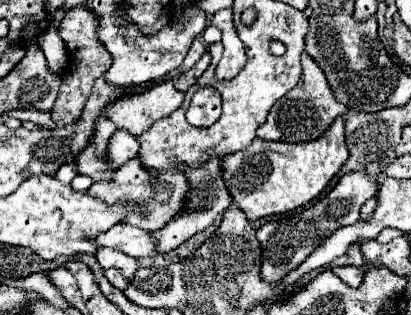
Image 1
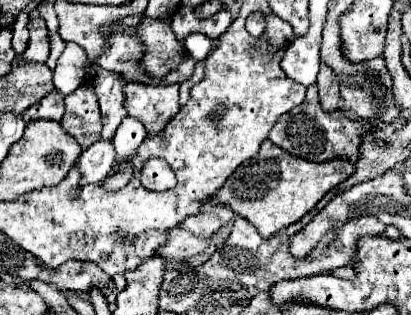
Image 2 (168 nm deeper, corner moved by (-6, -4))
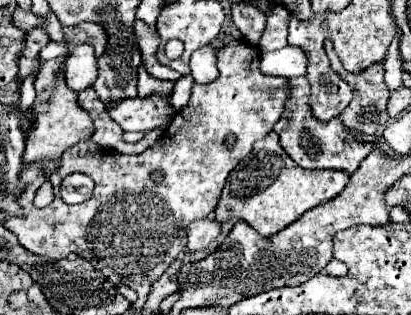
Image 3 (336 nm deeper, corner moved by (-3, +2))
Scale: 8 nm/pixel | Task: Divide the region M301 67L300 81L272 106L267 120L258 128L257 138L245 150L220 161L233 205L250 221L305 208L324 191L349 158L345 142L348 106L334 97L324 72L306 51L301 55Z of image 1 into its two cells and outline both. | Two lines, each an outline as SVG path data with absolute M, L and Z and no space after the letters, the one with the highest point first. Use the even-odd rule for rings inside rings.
M306 51L301 55L301 67L300 81L272 106L267 120L258 128L258 138L288 143L312 142L320 138L337 117L349 113L348 106L334 97L324 72Z
M339 116L320 138L312 142L275 142L257 137L248 148L240 150L240 153L223 157L220 161L220 168L222 168L222 178L226 183L226 188L232 196L233 205L240 208L248 220L256 221L274 215L283 216L305 208L310 200L314 202L328 186L330 180L340 172L340 168L348 158L349 152L345 142L345 117Z

